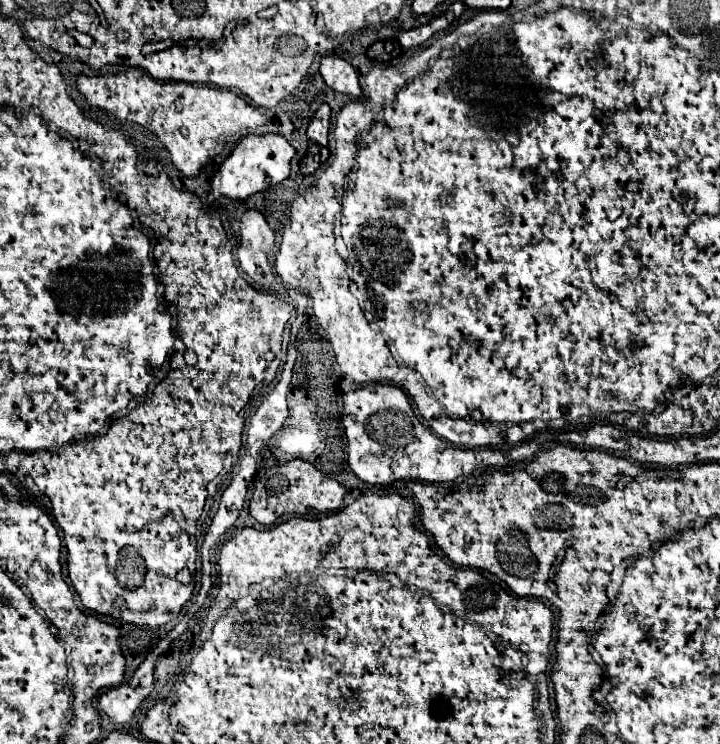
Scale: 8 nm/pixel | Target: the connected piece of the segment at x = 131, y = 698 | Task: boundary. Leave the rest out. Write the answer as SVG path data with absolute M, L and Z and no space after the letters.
M148 654L144 666L138 666L132 682L120 684L98 698L102 712L116 724L128 724L140 702L154 690L154 668L158 654Z

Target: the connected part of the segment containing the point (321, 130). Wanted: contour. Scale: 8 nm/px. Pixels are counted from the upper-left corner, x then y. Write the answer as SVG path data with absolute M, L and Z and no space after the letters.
M322 104L308 126L308 138L320 146L328 146L328 130L330 130L330 106Z

